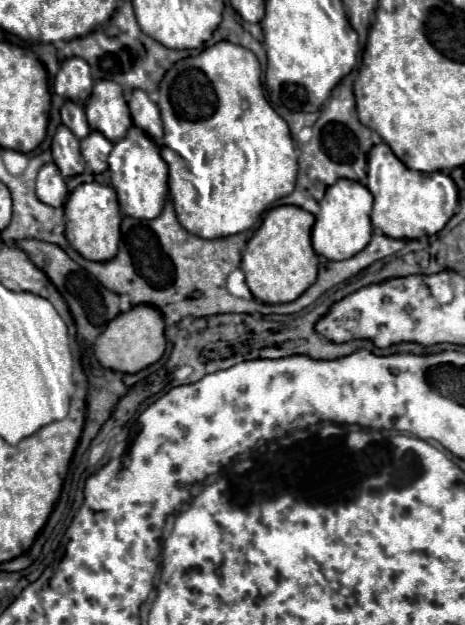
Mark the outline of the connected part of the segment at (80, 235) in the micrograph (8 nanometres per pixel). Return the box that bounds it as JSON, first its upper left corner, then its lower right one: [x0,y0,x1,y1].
[65,182,121,262]

